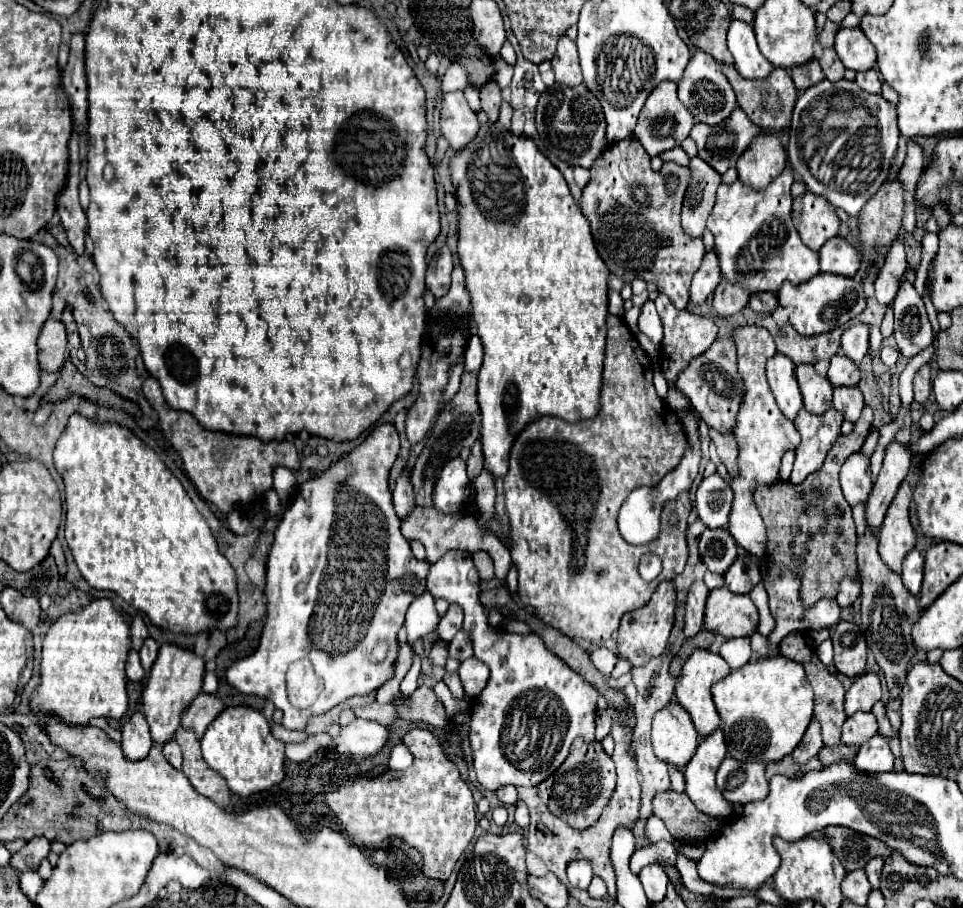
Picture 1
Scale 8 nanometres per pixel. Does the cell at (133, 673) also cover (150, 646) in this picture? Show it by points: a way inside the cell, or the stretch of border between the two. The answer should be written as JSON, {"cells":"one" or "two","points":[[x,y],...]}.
{"cells":"two","points":[[139,651],[143,669],[148,673]]}

